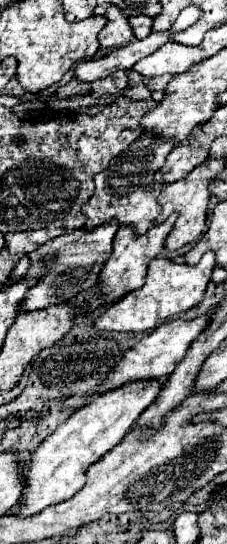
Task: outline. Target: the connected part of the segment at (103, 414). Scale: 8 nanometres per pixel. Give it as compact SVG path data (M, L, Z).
M136 380L114 388L110 392L94 396L94 400L72 414L64 424L60 424L52 436L48 436L32 454L24 474L26 488L18 502L20 514L38 514L46 506L58 504L74 496L86 482L86 470L108 450L112 450L134 426L138 416L156 400L162 390L162 380Z

